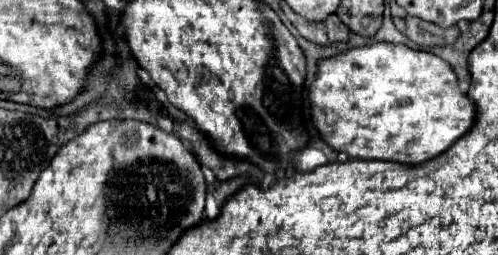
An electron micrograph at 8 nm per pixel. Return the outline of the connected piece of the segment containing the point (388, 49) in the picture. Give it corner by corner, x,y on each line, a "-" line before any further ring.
372,42
332,58
322,58
308,90
308,100
312,124
322,140
336,152
346,152
350,158
358,160
422,164
448,150
474,122
474,104
458,88
458,78
448,62
432,52
392,42

